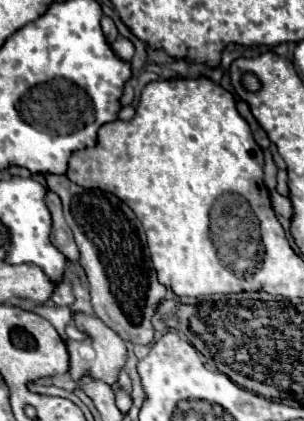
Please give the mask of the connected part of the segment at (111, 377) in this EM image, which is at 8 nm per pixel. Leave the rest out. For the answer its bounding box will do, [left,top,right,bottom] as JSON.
[70,313,128,385]

